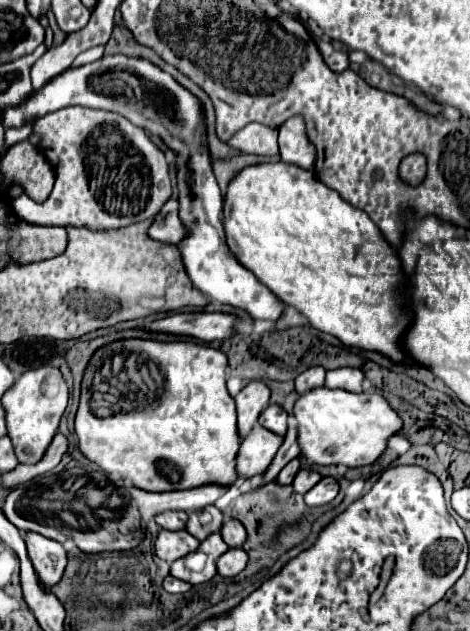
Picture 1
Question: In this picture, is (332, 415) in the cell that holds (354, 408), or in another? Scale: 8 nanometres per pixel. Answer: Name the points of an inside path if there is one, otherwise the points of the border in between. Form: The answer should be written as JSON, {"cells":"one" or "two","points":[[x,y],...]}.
{"cells":"one","points":[[343,405]]}

